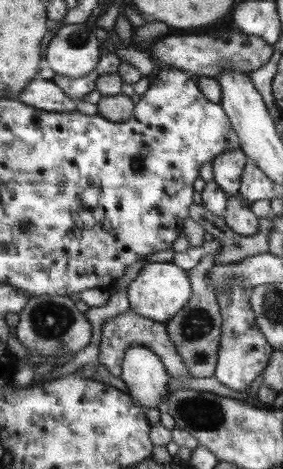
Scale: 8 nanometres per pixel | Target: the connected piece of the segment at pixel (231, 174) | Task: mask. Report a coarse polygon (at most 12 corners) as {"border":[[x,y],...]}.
{"border":[[241,150],[212,161],[214,181],[227,196],[239,195],[247,162]]}

